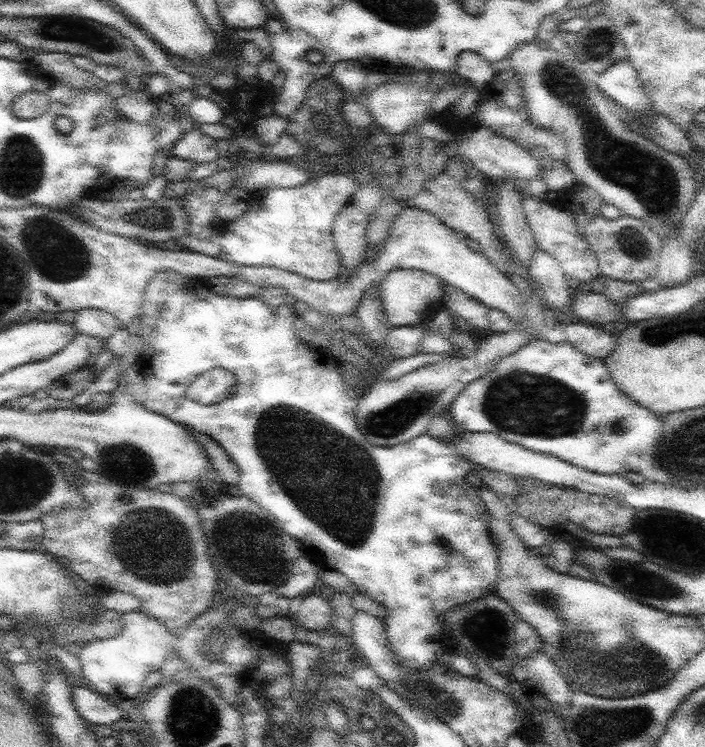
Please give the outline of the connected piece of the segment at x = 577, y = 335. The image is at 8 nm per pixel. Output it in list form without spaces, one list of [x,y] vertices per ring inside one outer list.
[[[570,323],[565,326],[565,336],[578,350],[588,356],[603,359],[617,347],[617,335],[604,332],[589,324]]]

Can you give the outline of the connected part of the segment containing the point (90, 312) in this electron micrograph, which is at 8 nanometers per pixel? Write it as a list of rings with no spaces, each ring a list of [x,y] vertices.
[[[86,308],[75,315],[75,327],[79,334],[95,336],[106,340],[110,338],[119,327],[119,320],[109,312],[102,309]]]

